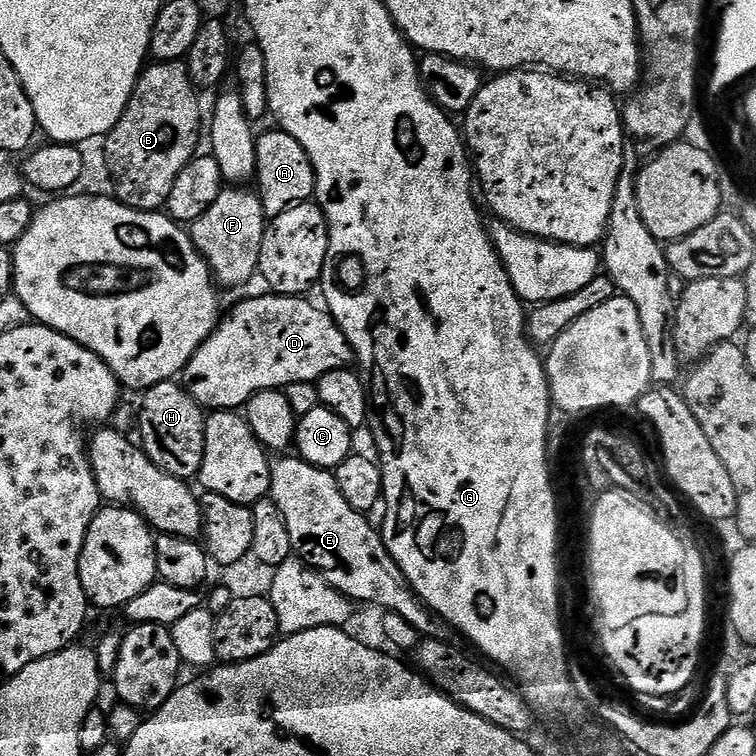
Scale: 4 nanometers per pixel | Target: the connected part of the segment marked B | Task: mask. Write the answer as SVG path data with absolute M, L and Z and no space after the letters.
M162 60L159 62L152 62L145 67L144 71L140 74L140 81L136 83L136 89L132 91L130 102L126 106L126 110L122 114L122 118L118 123L112 127L111 132L108 133L104 144L104 156L108 159L108 172L112 175L112 180L116 183L116 192L114 191L115 199L119 200L121 204L130 206L139 212L155 212L163 209L167 205L170 198L170 190L174 187L174 178L178 178L178 174L182 174L184 167L198 155L196 148L202 144L202 124L200 128L200 100L198 97L198 90L190 82L190 74L188 73L188 65L184 60Z

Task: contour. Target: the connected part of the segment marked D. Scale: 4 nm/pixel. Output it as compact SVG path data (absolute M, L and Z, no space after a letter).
M252 296L232 309L198 346L182 373L182 383L205 410L240 410L248 399L259 392L285 390L291 383L310 383L321 380L339 368L347 368L354 357L346 334L334 323L319 303L311 304L304 296Z

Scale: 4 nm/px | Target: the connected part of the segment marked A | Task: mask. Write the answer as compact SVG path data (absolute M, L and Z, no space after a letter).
M283 130L275 131L261 131L256 138L258 162L254 184L257 184L255 187L264 207L265 217L268 218L290 210L295 204L309 203L316 194L316 175L310 162L310 154L302 150L302 142L298 142L298 138L290 138L290 134Z

